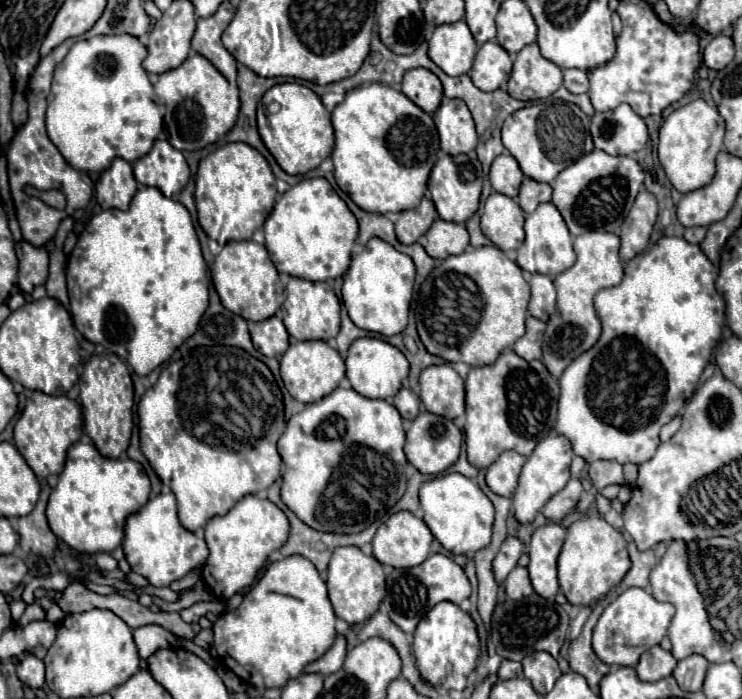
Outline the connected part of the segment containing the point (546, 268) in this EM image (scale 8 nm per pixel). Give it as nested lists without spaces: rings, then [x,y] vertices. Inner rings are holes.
[[[541,203],[533,213],[525,219],[525,241],[517,249],[517,265],[529,273],[541,273],[549,277],[557,277],[565,269],[575,263],[573,237],[553,203]]]

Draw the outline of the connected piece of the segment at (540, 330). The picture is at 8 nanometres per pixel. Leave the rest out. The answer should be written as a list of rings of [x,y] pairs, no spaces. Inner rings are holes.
[[[527,317],[527,331],[521,339],[515,341],[513,345],[513,351],[527,359],[527,361],[533,361],[533,359],[541,359],[541,345],[543,345],[543,333],[545,333],[545,323],[535,319],[535,317]]]

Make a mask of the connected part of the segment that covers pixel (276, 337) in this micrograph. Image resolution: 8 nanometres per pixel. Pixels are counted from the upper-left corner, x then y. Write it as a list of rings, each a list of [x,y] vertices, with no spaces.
[[[269,317],[259,323],[249,323],[251,339],[265,357],[281,357],[289,347],[289,335],[279,317]]]

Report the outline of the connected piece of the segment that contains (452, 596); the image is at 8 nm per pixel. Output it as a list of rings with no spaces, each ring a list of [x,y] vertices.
[[[435,553],[417,567],[391,569],[391,573],[387,575],[387,597],[381,605],[397,627],[401,627],[405,633],[413,633],[421,617],[427,611],[431,611],[431,607],[435,607],[439,601],[451,601],[459,605],[469,595],[471,595],[471,583],[465,571],[447,555]]]

